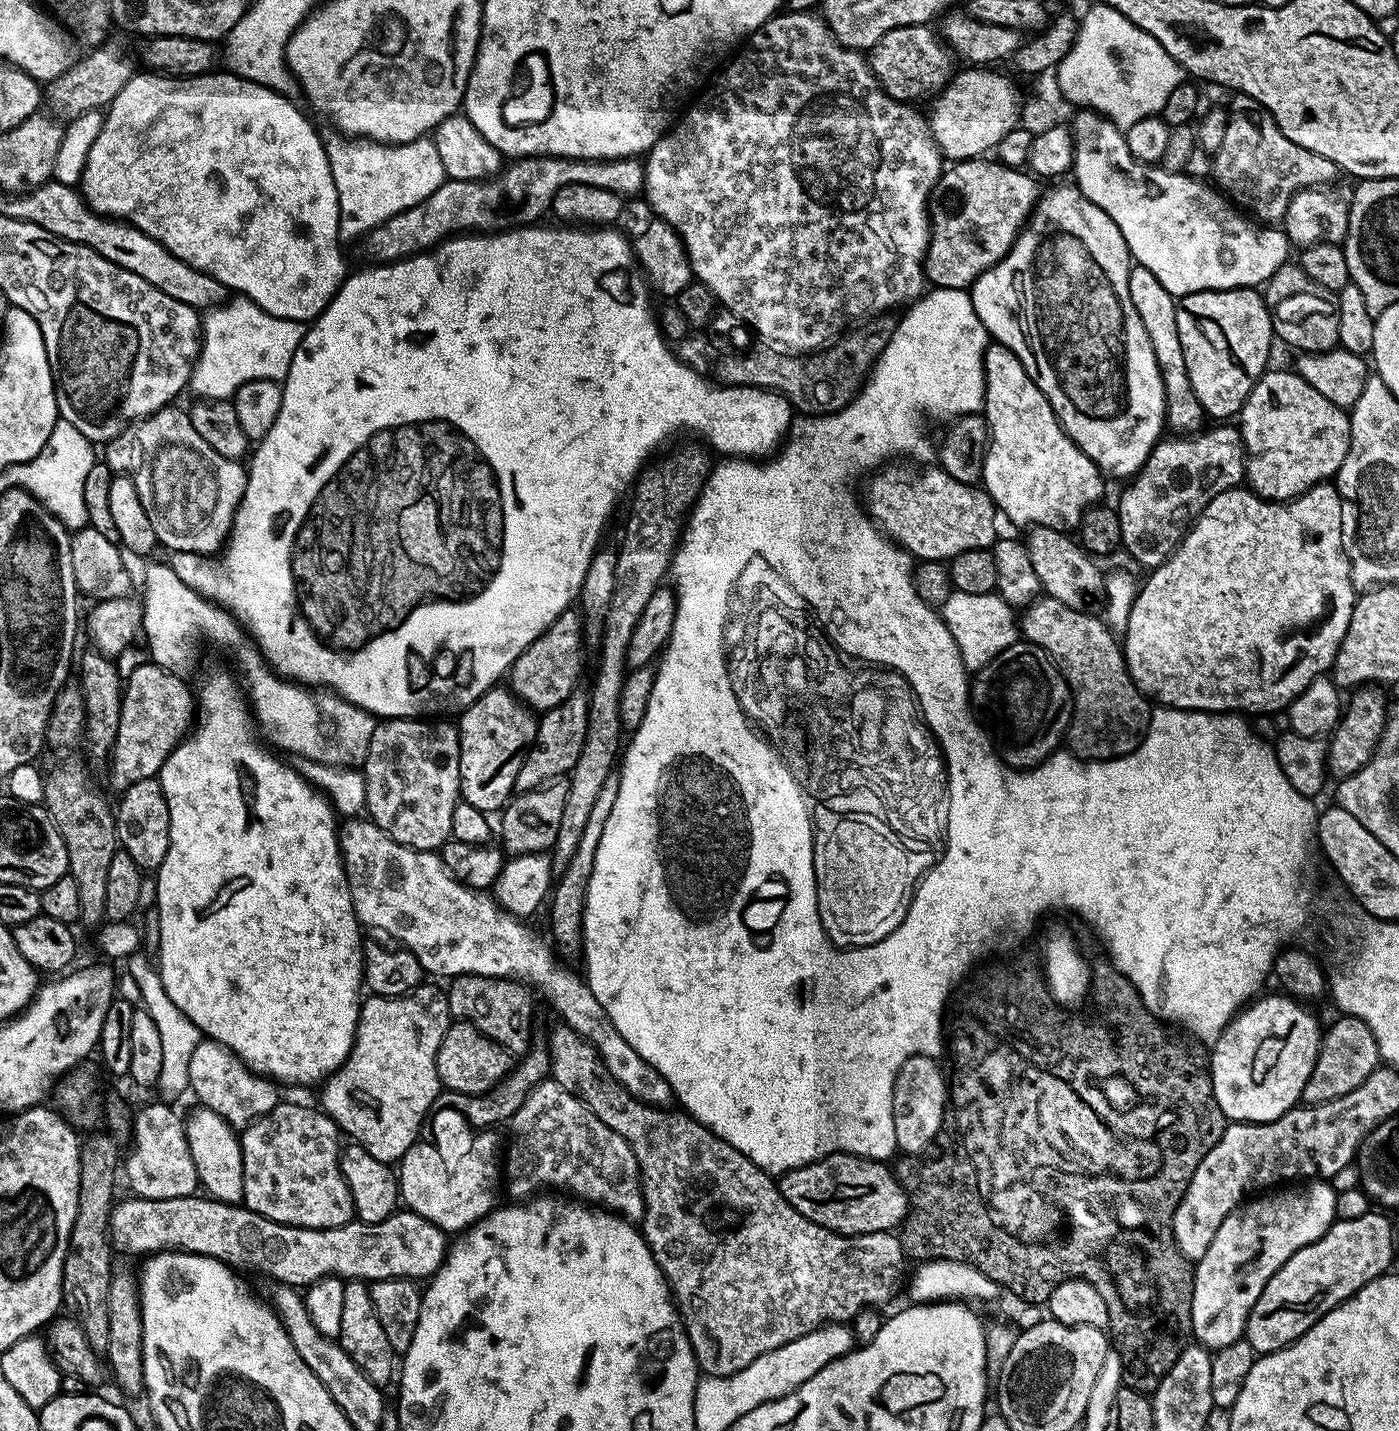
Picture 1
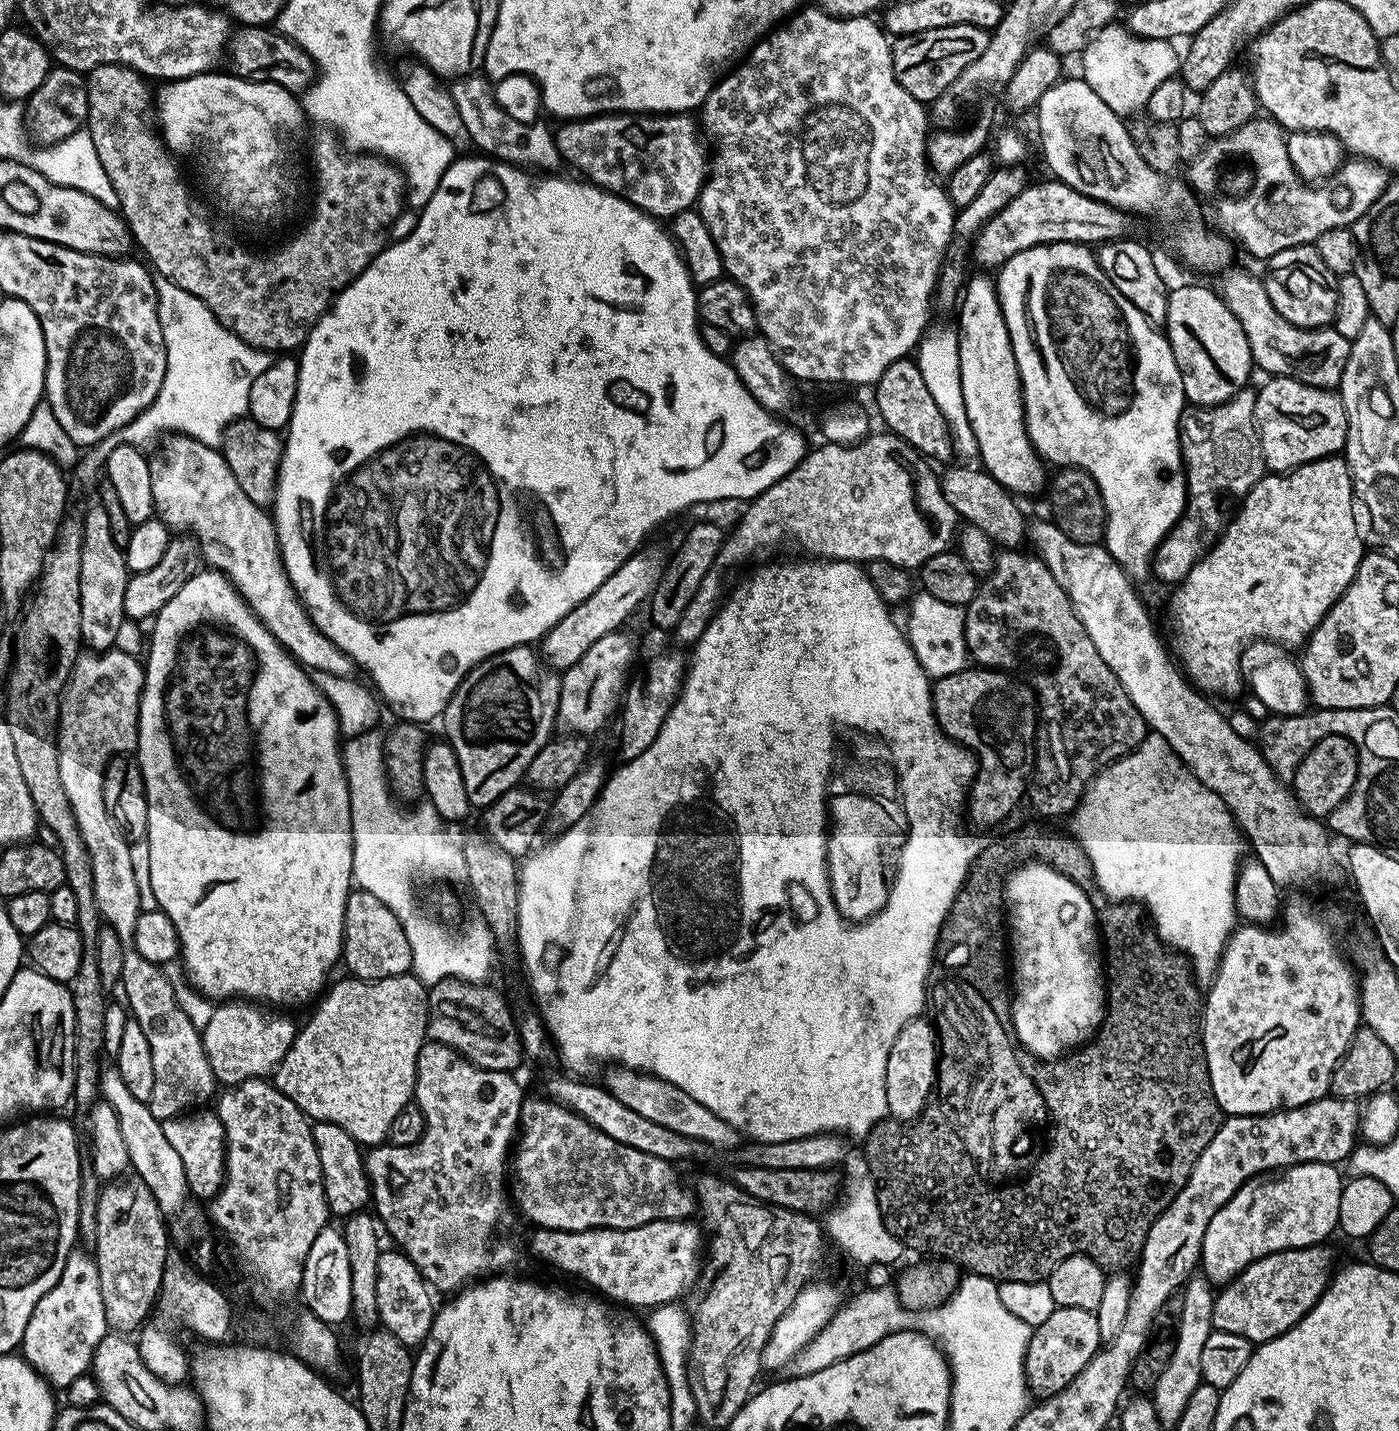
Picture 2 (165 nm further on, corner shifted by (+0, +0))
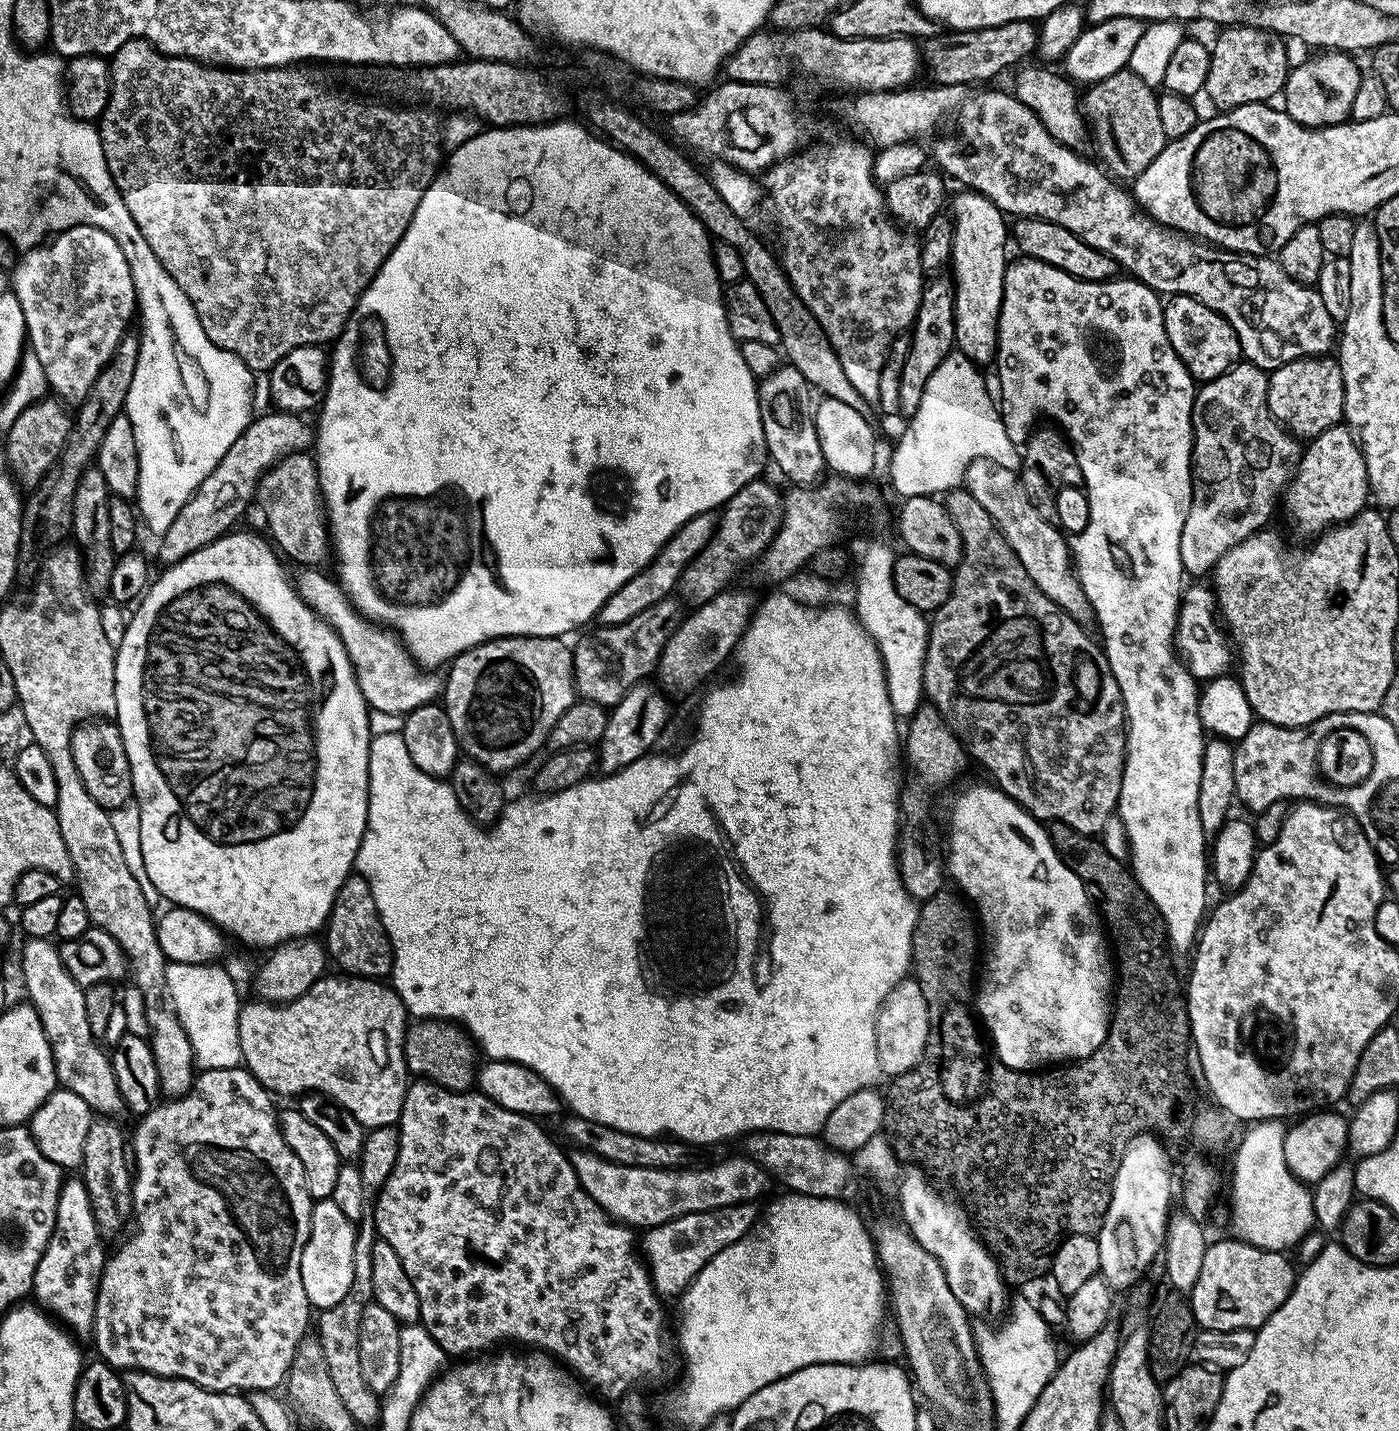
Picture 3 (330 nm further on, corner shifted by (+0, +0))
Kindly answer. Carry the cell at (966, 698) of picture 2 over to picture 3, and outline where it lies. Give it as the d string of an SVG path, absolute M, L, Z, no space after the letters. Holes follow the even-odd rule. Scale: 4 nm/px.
M924 702L907 721L908 737L903 737L902 748L908 751L908 760L916 771L916 780L920 788L905 787L900 794L900 815L902 823L898 833L898 867L904 889L917 902L929 900L938 894L946 884L946 860L942 855L942 844L932 836L924 836L924 823L928 820L928 792L935 788L944 788L956 772L964 772L970 765L970 757L964 751L963 744L952 734L950 726L938 714L932 704Z

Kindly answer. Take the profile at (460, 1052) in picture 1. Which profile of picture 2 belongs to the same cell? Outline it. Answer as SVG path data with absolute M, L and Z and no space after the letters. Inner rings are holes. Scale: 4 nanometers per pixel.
M429 1038L425 1039L422 1050L418 1050L416 1090L414 1093L414 1103L420 1107L424 1115L424 1133L422 1138L418 1138L418 1142L414 1142L410 1146L402 1146L401 1148L380 1146L375 1149L376 1164L378 1167L384 1168L381 1172L372 1170L368 1173L368 1181L372 1184L371 1203L374 1205L375 1215L382 1225L383 1231L385 1233L388 1231L392 1235L392 1240L396 1243L393 1245L403 1252L404 1255L408 1256L410 1262L414 1262L414 1266L420 1271L420 1275L437 1293L440 1291L448 1292L447 1294L455 1294L461 1291L469 1282L476 1282L481 1278L491 1277L501 1270L511 1269L508 1267L516 1260L516 1248L510 1241L496 1240L492 1244L492 1235L495 1234L496 1227L503 1222L504 1215L508 1212L508 1204L510 1206L509 1193L503 1192L504 1167L507 1169L510 1164L510 1153L513 1151L514 1141L517 1139L520 1127L520 1111L526 1097L526 1092L520 1089L520 1084L515 1080L516 1078L511 1072L479 1068L471 1060L465 1058L463 1054L455 1052L450 1046Z

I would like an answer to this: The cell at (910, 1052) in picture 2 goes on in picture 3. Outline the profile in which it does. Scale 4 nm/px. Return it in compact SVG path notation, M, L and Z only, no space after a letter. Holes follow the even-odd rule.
M914 978L899 980L894 990L890 990L890 994L882 1002L876 1016L876 1049L881 1073L885 1077L888 1075L888 1078L895 1078L918 1066L926 1050L929 1030L928 1007L922 994L922 986L918 986Z

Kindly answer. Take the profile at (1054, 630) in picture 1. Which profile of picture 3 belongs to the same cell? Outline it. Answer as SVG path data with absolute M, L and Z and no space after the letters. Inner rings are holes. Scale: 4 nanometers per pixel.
M963 486L953 487L943 497L942 503L947 508L954 526L958 526L958 534L962 538L962 558L956 563L952 574L950 598L942 602L930 620L928 629L928 649L925 656L924 693L927 703L932 704L942 714L942 718L950 726L952 734L959 738L973 761L976 760L993 776L995 787L1006 793L1014 802L1028 809L1031 816L1041 822L1066 822L1066 826L1074 826L1087 836L1103 833L1108 821L1113 819L1120 803L1122 790L1122 774L1124 773L1124 755L1128 741L1128 725L1124 719L1124 703L1118 682L1110 670L1108 660L1104 656L1103 647L1096 644L1083 632L1081 621L1068 616L1050 597L1038 590L1036 583L1026 574L1026 566L1018 562L1018 554L1006 542L1006 538L998 530L994 518L982 510L982 505L974 494L970 494Z

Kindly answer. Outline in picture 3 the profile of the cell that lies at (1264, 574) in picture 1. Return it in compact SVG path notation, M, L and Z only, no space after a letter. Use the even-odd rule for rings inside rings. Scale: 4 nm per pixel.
M1343 423L1335 424L1330 430L1311 437L1309 444L1312 445L1303 449L1296 474L1283 493L1282 512L1284 508L1298 535L1315 538L1363 512L1370 500L1370 489L1364 451L1353 429Z

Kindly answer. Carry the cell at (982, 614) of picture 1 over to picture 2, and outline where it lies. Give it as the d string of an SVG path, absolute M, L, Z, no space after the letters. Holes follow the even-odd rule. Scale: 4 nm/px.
M923 590L917 591L911 597L909 606L908 624L905 623L904 628L908 637L908 644L914 650L915 657L923 666L924 672L937 680L963 671L967 667L969 659L965 646L964 608L959 604L941 602Z

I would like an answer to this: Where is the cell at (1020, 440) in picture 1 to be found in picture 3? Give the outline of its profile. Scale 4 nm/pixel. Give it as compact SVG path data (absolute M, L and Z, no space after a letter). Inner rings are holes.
M964 190L961 193L961 196L952 204L952 225L950 225L950 231L952 233L950 276L956 286L956 348L962 354L966 354L966 358L970 358L973 364L985 366L984 364L991 365L993 363L997 349L996 338L1000 330L1000 307L1002 306L1002 298L1004 297L1004 269L1006 267L1004 247L1010 244L1010 224L1006 219L1005 213L1001 212L998 206L994 206L994 202L990 202L986 197L980 195L980 193L971 190Z

